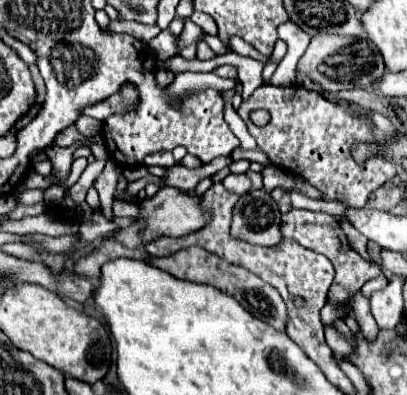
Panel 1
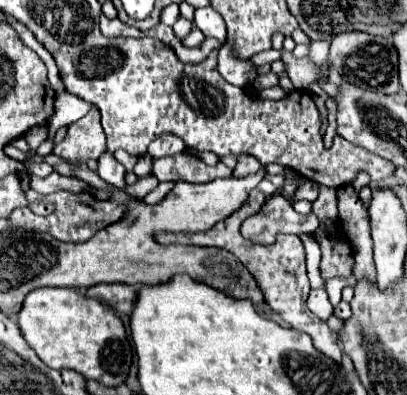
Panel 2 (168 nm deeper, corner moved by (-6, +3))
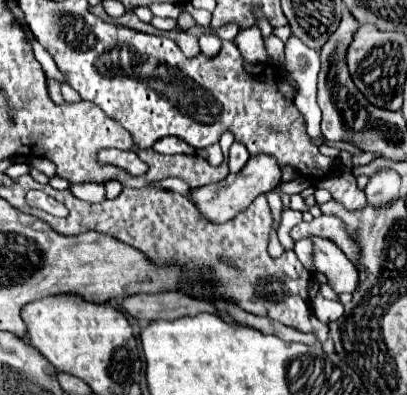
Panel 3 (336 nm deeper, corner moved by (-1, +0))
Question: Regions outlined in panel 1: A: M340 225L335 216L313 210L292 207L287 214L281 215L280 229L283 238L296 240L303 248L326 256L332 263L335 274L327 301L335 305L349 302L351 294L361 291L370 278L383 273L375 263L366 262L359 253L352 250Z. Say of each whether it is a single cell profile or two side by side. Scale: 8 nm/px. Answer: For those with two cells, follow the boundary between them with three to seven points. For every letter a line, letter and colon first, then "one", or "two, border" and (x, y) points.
A: one

